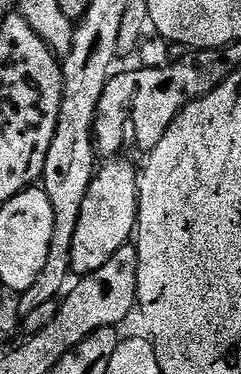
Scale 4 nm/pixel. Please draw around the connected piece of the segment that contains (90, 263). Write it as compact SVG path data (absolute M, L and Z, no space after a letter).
M110 159L96 169L87 196L83 199L74 242L71 243L70 266L74 277L89 276L99 270L99 266L106 266L117 250L134 239L137 230L137 203L141 197L139 172L121 159Z

